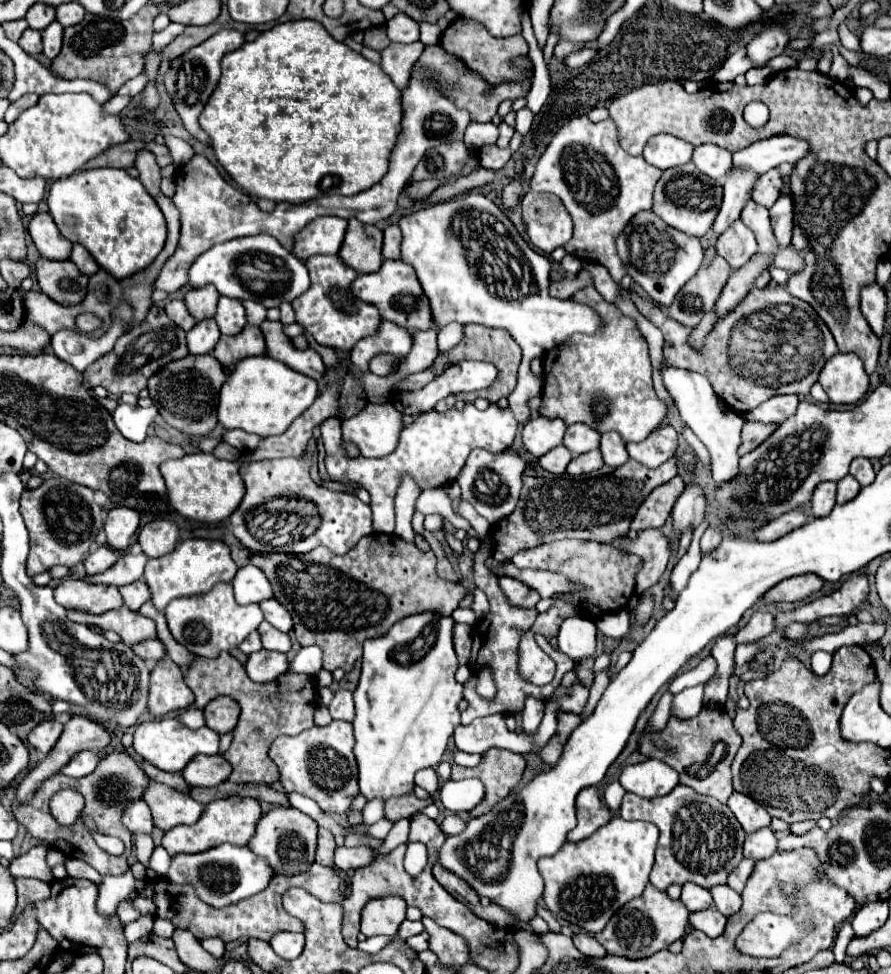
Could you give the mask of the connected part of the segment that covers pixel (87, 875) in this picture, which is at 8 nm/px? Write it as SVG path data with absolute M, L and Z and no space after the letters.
M67 859L67 875L75 877L75 879L87 879L95 885L101 885L101 881L103 881L103 877L93 867L89 867L89 863L85 863L81 859L79 861L77 859Z

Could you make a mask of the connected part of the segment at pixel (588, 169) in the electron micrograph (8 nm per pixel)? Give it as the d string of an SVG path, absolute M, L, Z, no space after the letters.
M579 115L573 117L569 123L565 123L553 137L553 141L549 143L549 147L545 149L543 157L537 163L537 171L531 179L531 189L539 191L539 193L553 193L557 195L567 213L573 219L573 237L571 241L563 247L567 253L583 259L583 261L593 261L603 265L611 277L621 283L621 277L627 273L623 261L617 255L617 247L615 241L617 237L623 233L625 225L639 213L639 211L649 211L653 205L653 189L655 183L661 177L661 169L649 165L645 161L645 157L631 157L627 151L623 151L623 147L619 145L619 135L617 135L617 127L611 119L607 121L599 121L593 123L589 121L587 115Z

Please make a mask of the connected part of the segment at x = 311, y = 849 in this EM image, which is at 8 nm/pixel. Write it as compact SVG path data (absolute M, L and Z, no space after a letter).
M277 807L265 813L255 829L255 835L249 841L249 847L265 857L279 875L297 875L309 869L315 861L315 843L317 843L317 823L301 813L295 807Z

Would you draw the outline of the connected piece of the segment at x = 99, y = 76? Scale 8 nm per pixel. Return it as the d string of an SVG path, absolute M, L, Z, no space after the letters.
M155 3L145 5L137 15L127 21L113 21L111 19L87 13L79 25L67 27L63 37L63 49L53 59L51 71L63 79L91 79L107 85L111 91L119 91L119 87L139 75L145 67L143 57L151 49L151 35L153 35L153 19L161 13Z

